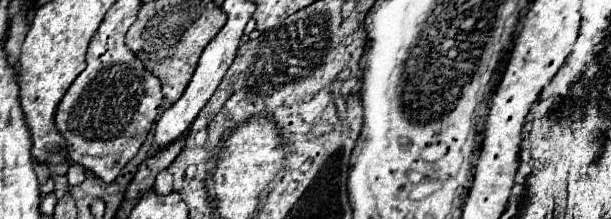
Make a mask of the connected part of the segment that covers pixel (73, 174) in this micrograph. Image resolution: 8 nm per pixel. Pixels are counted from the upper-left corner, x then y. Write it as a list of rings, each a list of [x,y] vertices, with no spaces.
[[[71,165],[69,171],[67,171],[67,179],[69,179],[69,185],[79,185],[79,183],[83,183],[83,181],[87,179],[85,167],[81,167],[81,165]]]

